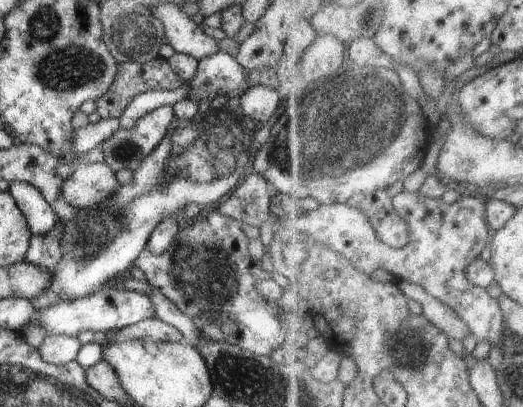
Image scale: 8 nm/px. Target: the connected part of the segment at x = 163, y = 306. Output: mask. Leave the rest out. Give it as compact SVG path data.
M152 289L148 294L155 308L155 316L166 324L175 326L182 334L185 343L197 346L202 332L195 326L194 321L179 310L175 304L166 298L160 291Z

